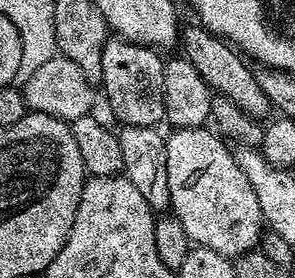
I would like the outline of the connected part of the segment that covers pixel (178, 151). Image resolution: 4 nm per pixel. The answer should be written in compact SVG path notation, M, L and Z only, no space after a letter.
M178 128L167 137L166 175L170 178L170 212L182 222L193 245L209 248L229 258L251 252L259 245L265 229L264 215L258 206L258 194L237 162L233 149L215 131L203 128Z

